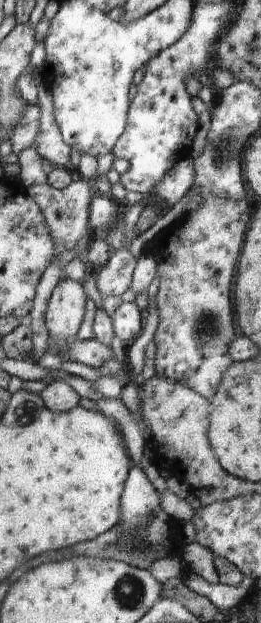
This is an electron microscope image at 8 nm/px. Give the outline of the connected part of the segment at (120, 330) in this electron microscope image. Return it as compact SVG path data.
M122 303L113 314L111 321L118 339L128 345L137 339L144 330L144 312L136 303Z

